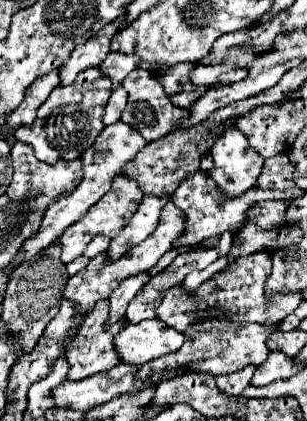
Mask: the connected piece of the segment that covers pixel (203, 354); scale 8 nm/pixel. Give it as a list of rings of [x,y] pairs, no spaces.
[[[210,318],[210,320],[202,320],[202,322],[196,322],[196,324],[190,324],[188,330],[184,332],[186,334],[186,342],[184,346],[174,352],[174,354],[168,354],[168,356],[162,356],[158,360],[152,360],[152,362],[146,362],[138,376],[140,378],[148,378],[150,372],[154,370],[164,370],[164,368],[180,368],[180,366],[190,366],[190,370],[198,370],[198,372],[208,372],[208,374],[230,374],[230,372],[236,372],[248,364],[262,364],[270,350],[266,346],[266,338],[278,328],[278,324],[274,326],[262,326],[262,324],[236,324],[236,322],[222,322],[218,318]]]

